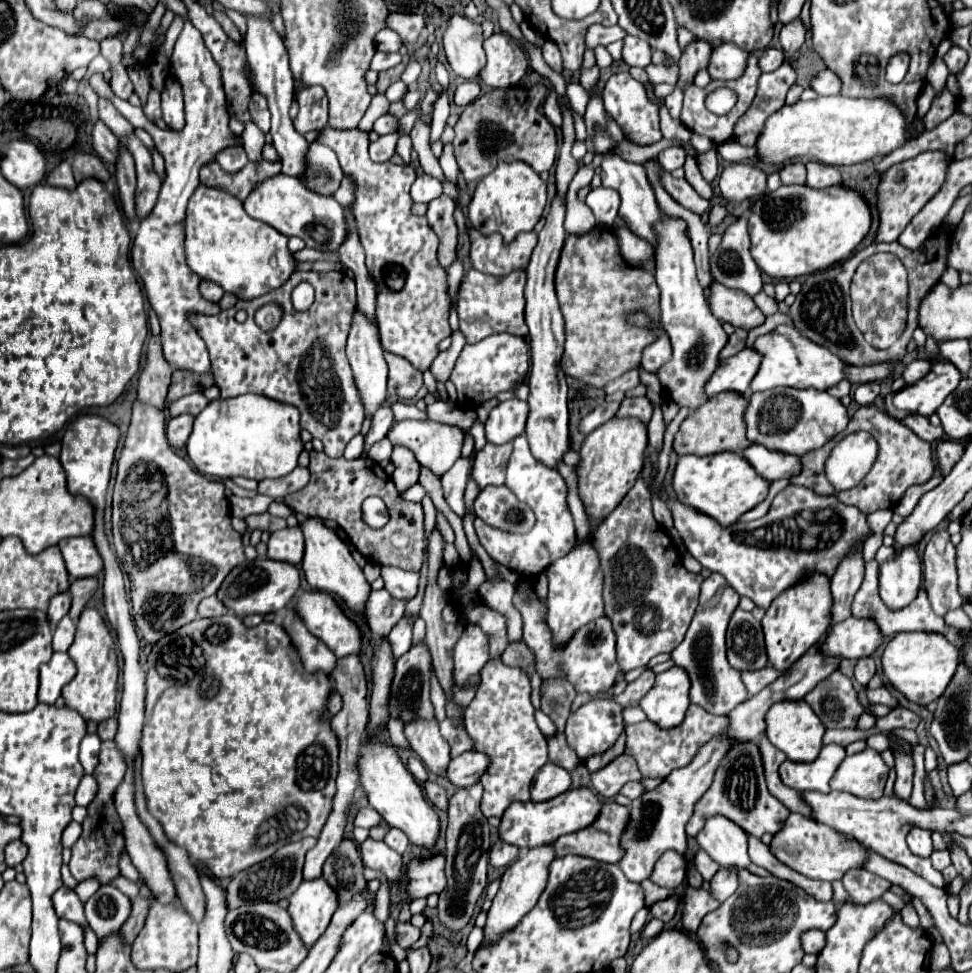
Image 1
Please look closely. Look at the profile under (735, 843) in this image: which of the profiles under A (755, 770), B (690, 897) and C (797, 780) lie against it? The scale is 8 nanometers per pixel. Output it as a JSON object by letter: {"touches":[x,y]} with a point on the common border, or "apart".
{"A":{"touches":[727,818]},"B":"apart","C":"apart"}

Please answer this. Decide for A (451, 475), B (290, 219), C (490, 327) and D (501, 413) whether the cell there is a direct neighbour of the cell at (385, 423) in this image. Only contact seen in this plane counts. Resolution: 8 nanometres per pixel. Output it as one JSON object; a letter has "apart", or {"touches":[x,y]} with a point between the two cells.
{"A":"apart","B":"apart","C":"apart","D":"apart"}

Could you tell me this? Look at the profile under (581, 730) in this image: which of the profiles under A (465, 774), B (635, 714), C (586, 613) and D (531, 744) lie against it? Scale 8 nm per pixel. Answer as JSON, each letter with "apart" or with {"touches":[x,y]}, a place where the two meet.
{"A":"apart","B":{"touches":[622,718]},"C":"apart","D":"apart"}

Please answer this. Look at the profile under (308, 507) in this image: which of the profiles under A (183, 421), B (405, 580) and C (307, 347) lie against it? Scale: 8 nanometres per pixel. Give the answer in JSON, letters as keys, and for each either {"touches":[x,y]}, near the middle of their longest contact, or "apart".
{"A":"apart","B":{"touches":[398,568]},"C":{"touches":[331,456]}}

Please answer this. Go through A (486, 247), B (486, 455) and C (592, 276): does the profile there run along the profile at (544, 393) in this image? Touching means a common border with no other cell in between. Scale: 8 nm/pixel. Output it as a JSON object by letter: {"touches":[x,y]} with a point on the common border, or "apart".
{"A":{"touches":[532,252]},"B":"apart","C":{"touches":[559,309]}}

